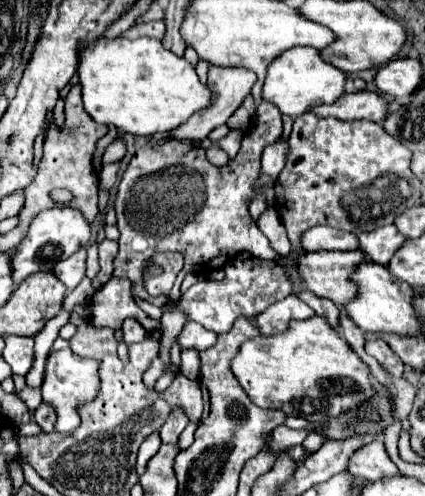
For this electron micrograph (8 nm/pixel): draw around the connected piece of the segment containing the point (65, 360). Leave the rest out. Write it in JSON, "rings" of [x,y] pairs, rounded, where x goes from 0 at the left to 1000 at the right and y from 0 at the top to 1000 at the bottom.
{"rings":[[[165,702],[151,706],[118,706],[104,746],[104,770],[99,770],[99,802],[127,819],[132,827],[132,871],[169,875],[188,859],[188,839],[179,831],[188,810],[207,810],[231,790],[231,738],[221,726],[193,722],[174,714]]]}

